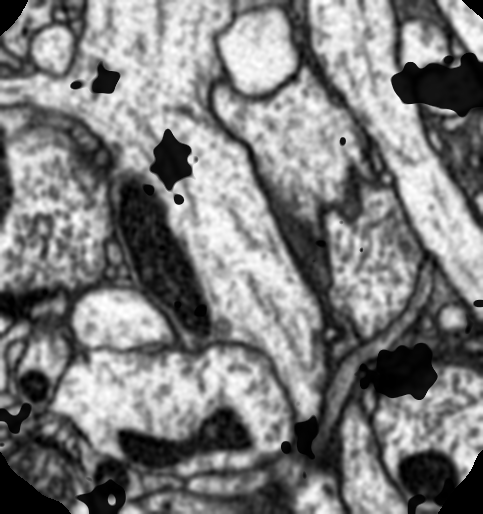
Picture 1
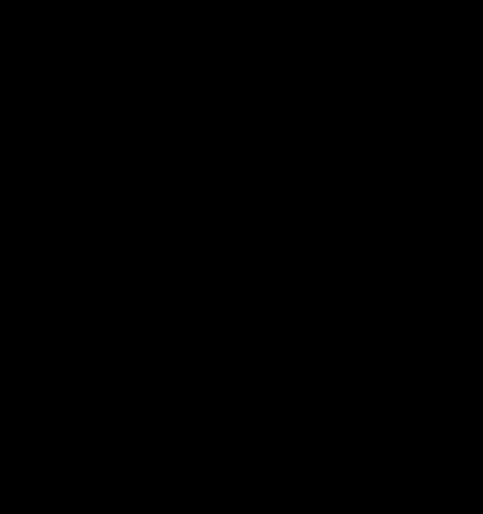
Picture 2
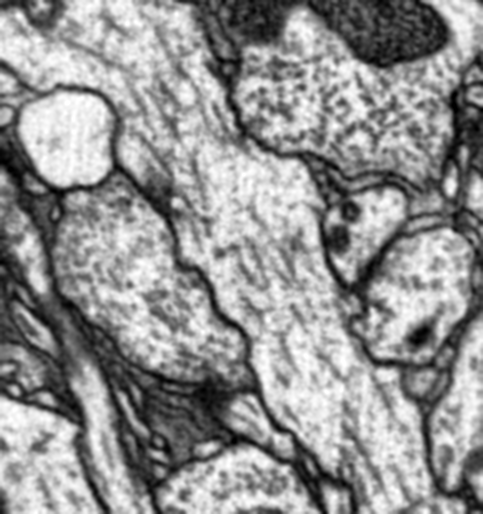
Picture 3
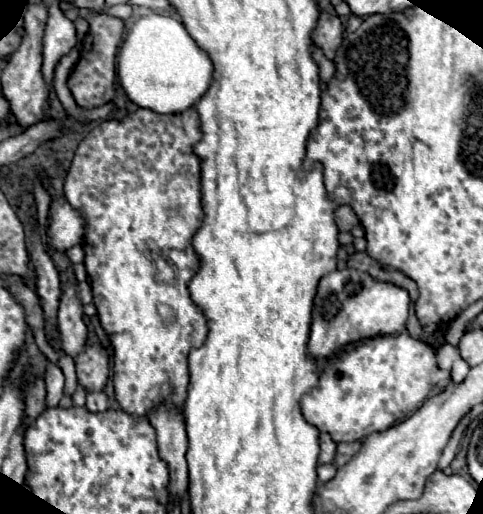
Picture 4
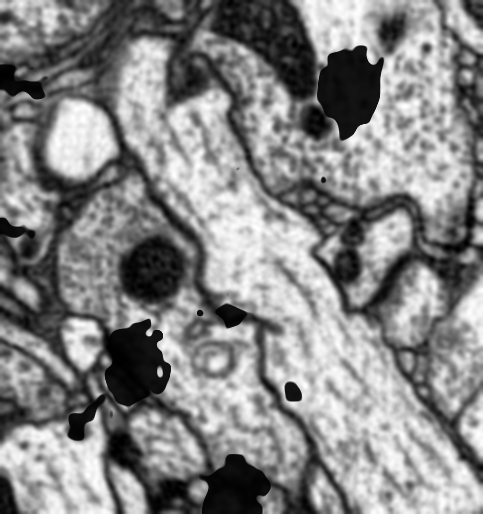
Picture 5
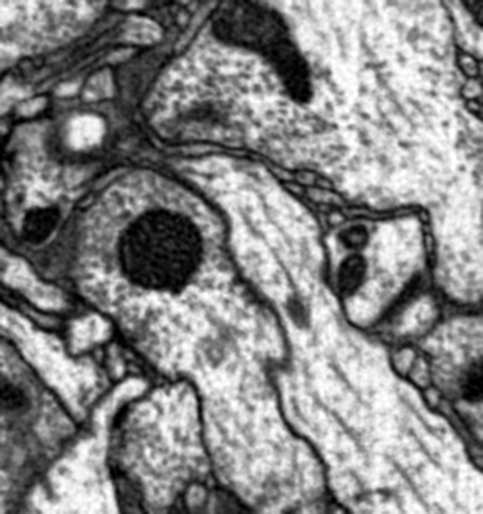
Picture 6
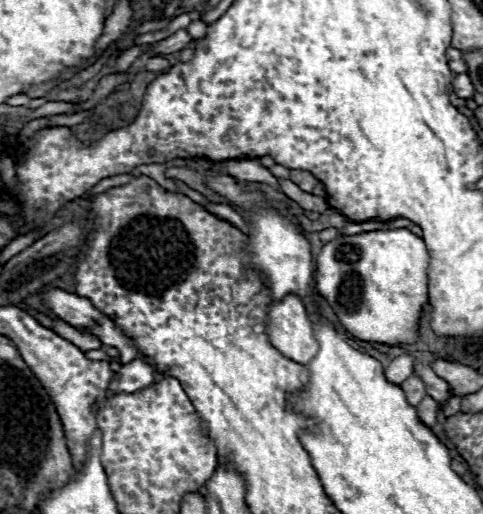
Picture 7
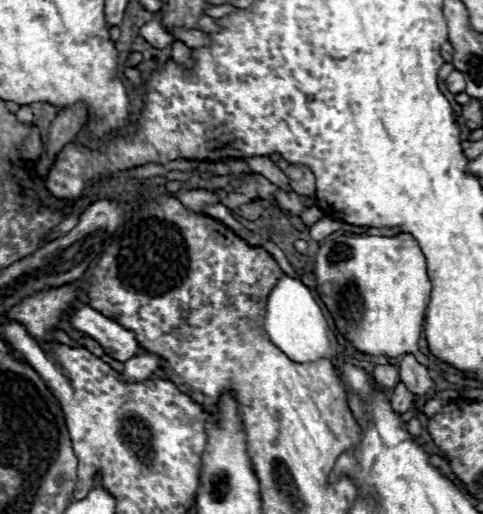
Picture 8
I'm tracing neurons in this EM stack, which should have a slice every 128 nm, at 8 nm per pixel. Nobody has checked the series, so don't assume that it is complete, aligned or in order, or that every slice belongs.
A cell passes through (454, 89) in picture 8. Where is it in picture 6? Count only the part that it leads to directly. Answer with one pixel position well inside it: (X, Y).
(474, 90)

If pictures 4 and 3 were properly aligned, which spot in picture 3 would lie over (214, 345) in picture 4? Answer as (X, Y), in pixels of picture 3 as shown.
(265, 346)

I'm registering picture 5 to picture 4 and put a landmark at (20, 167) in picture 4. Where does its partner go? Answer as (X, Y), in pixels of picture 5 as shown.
(13, 314)

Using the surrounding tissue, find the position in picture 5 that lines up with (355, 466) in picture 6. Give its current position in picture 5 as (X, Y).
(358, 468)

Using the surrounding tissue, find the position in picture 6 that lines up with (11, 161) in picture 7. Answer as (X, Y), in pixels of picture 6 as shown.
(16, 165)

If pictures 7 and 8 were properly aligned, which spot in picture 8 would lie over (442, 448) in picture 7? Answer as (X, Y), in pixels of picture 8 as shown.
(435, 447)

